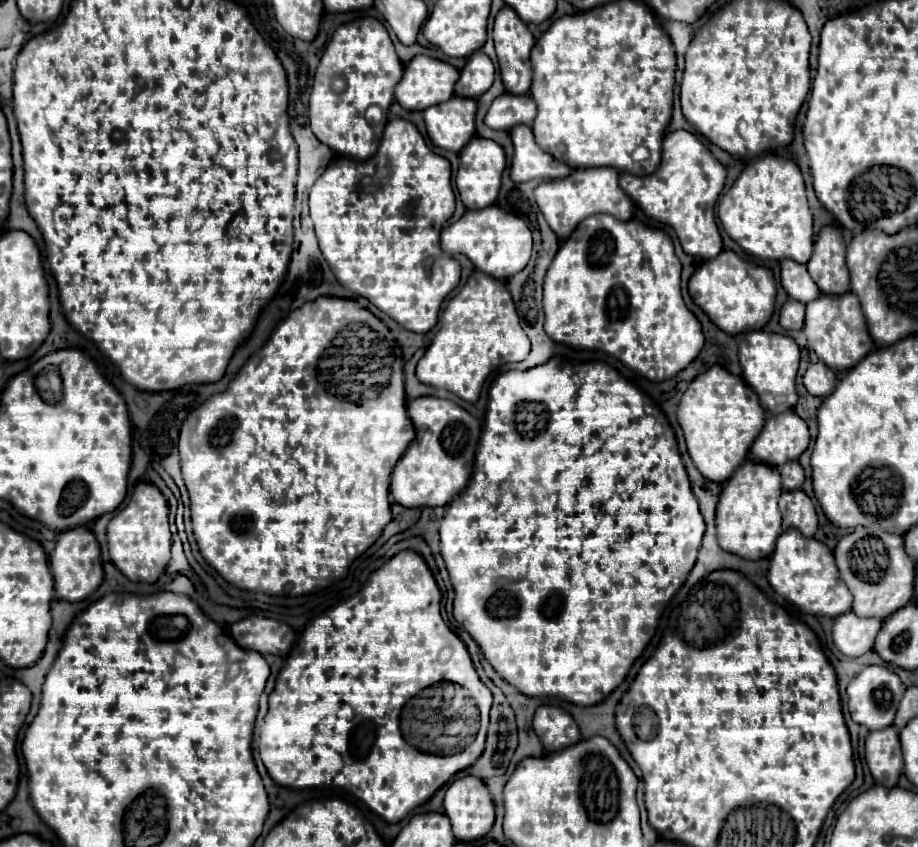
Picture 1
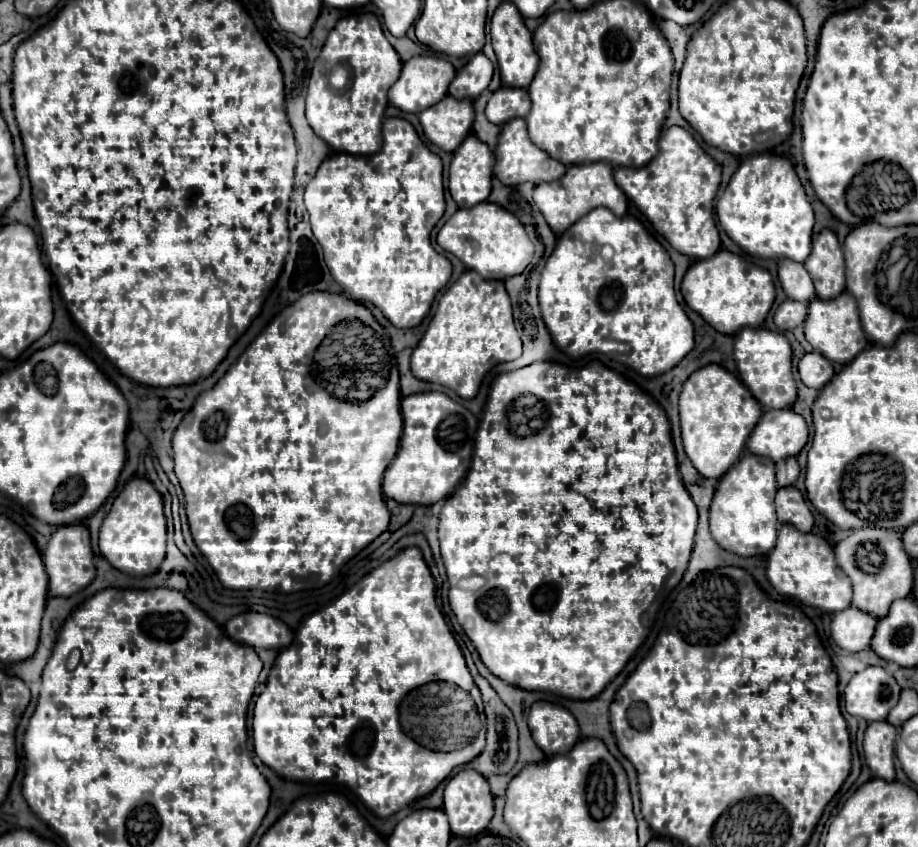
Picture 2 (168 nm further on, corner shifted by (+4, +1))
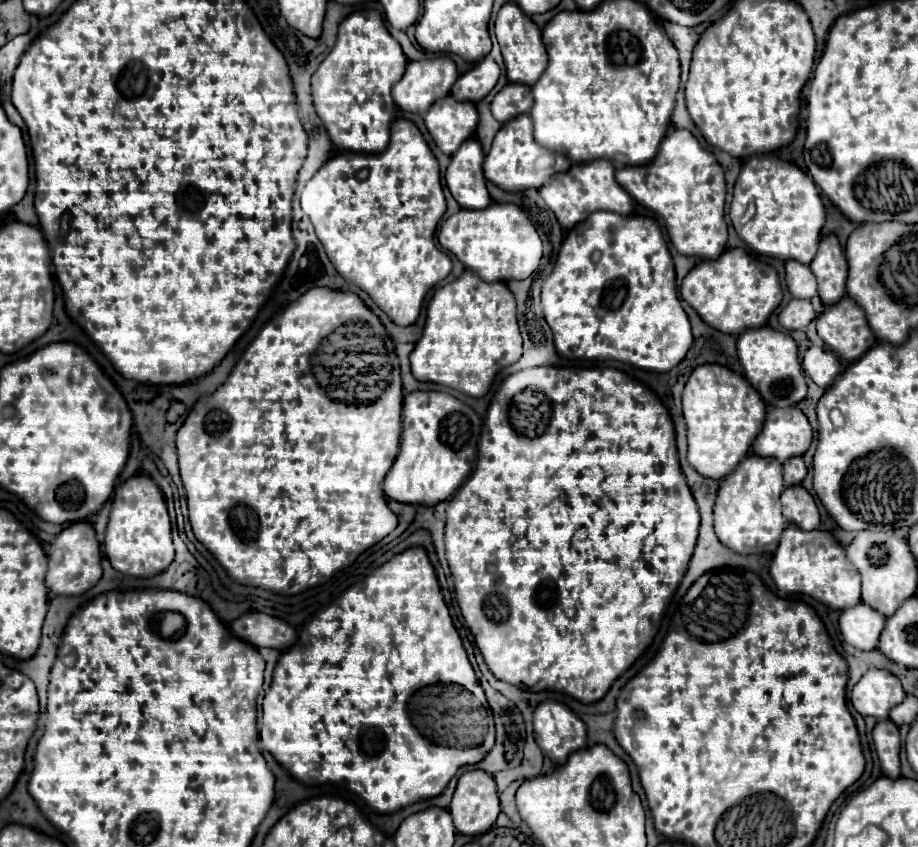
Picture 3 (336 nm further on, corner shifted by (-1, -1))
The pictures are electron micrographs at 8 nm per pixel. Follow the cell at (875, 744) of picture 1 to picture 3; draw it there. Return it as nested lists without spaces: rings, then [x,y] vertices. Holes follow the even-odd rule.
[[[879,720],[873,728],[873,742],[881,762],[881,770],[887,778],[899,778],[899,728],[891,720]]]

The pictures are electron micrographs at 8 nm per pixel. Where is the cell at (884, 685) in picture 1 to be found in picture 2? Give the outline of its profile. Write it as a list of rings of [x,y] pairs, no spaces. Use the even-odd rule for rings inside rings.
[[[868,666],[856,672],[844,690],[844,708],[868,722],[886,720],[888,712],[896,706],[900,686],[892,674],[880,666]]]

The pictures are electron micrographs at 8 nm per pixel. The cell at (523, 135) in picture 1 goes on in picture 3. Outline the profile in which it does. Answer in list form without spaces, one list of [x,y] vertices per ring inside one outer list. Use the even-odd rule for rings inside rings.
[[[521,114],[501,126],[501,130],[497,132],[493,140],[491,152],[485,156],[485,164],[483,164],[485,178],[507,192],[523,192],[527,188],[541,188],[545,180],[549,180],[553,174],[567,172],[569,168],[571,168],[571,162],[565,160],[565,156],[557,156],[555,152],[541,148],[533,140],[533,122],[527,114]]]

